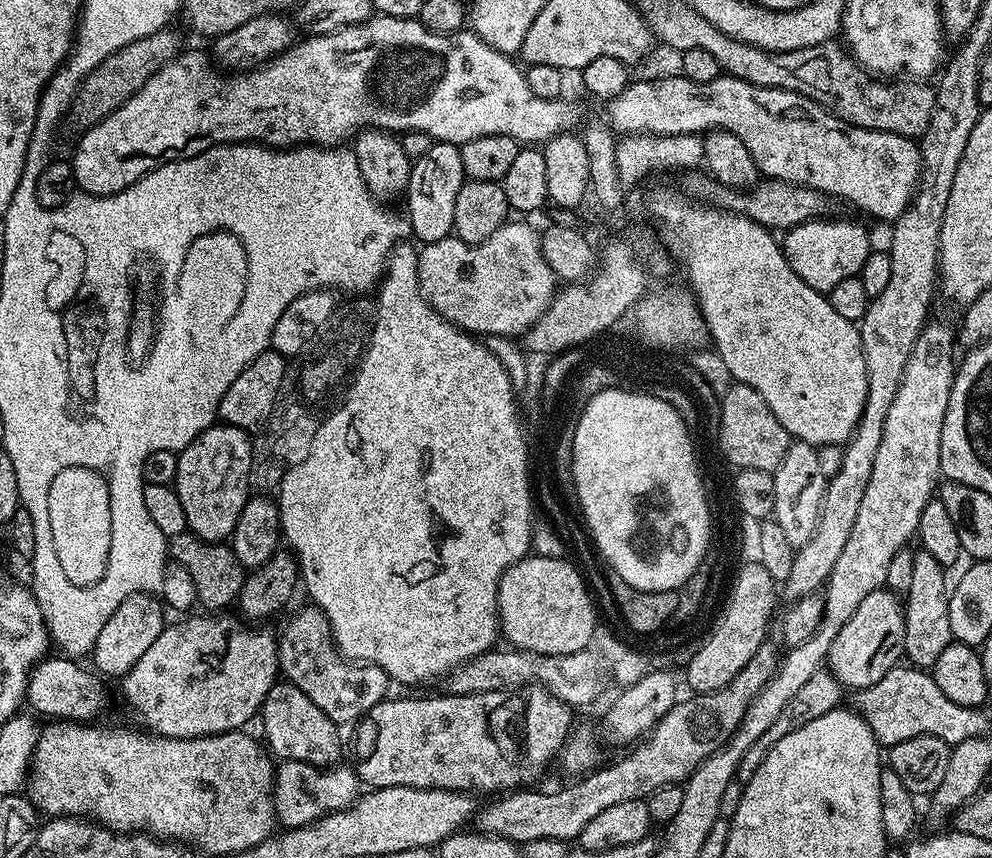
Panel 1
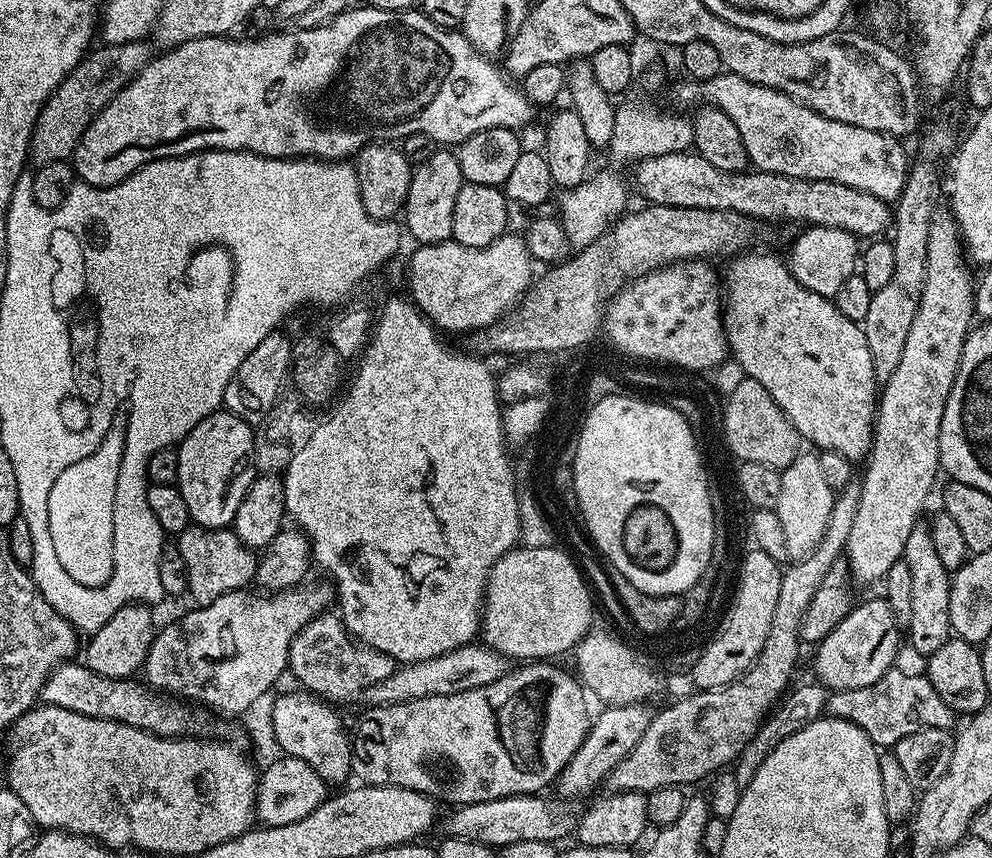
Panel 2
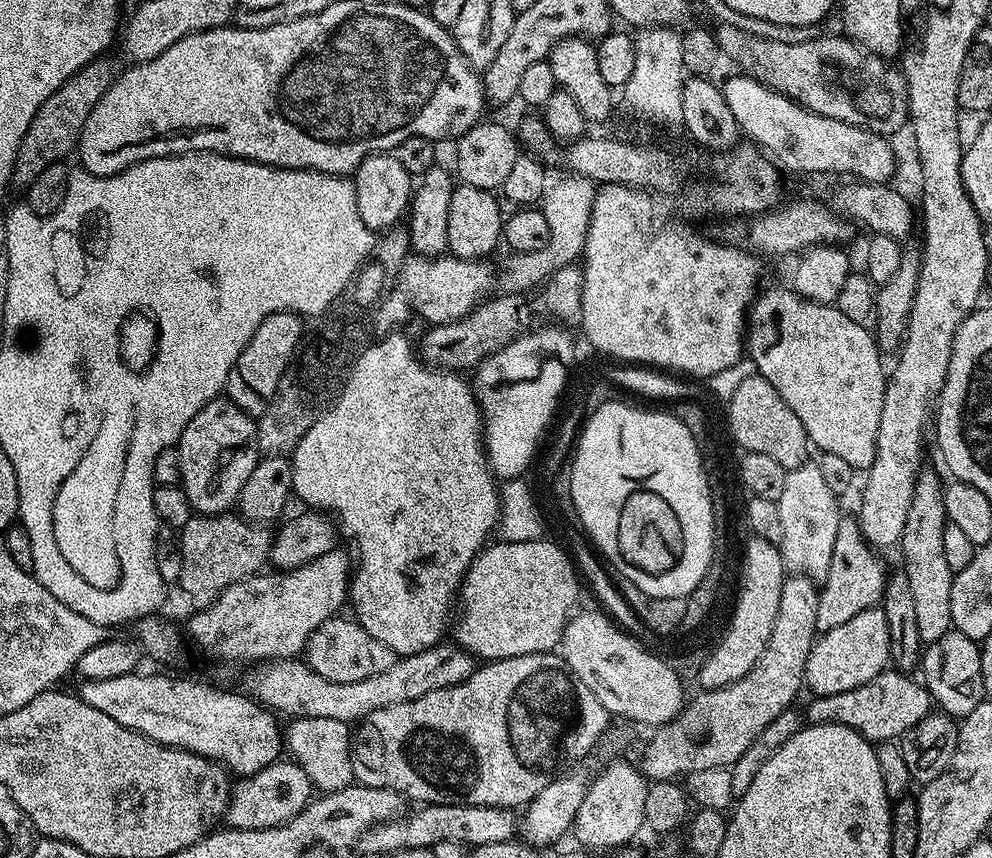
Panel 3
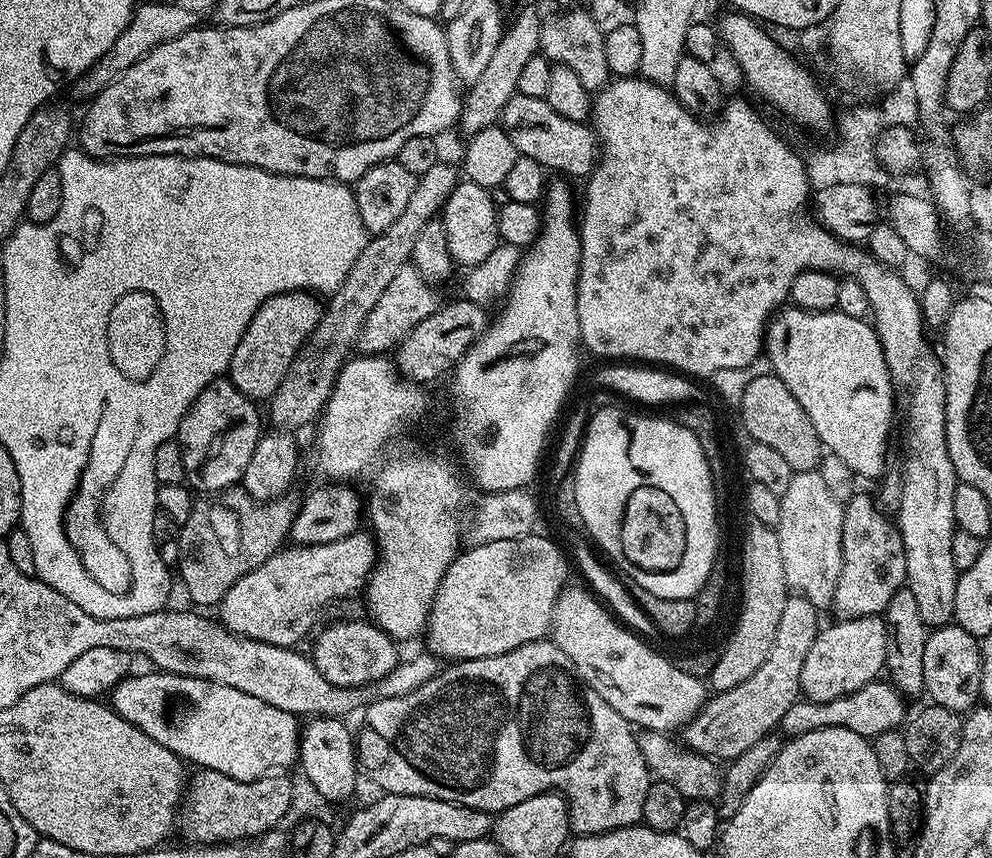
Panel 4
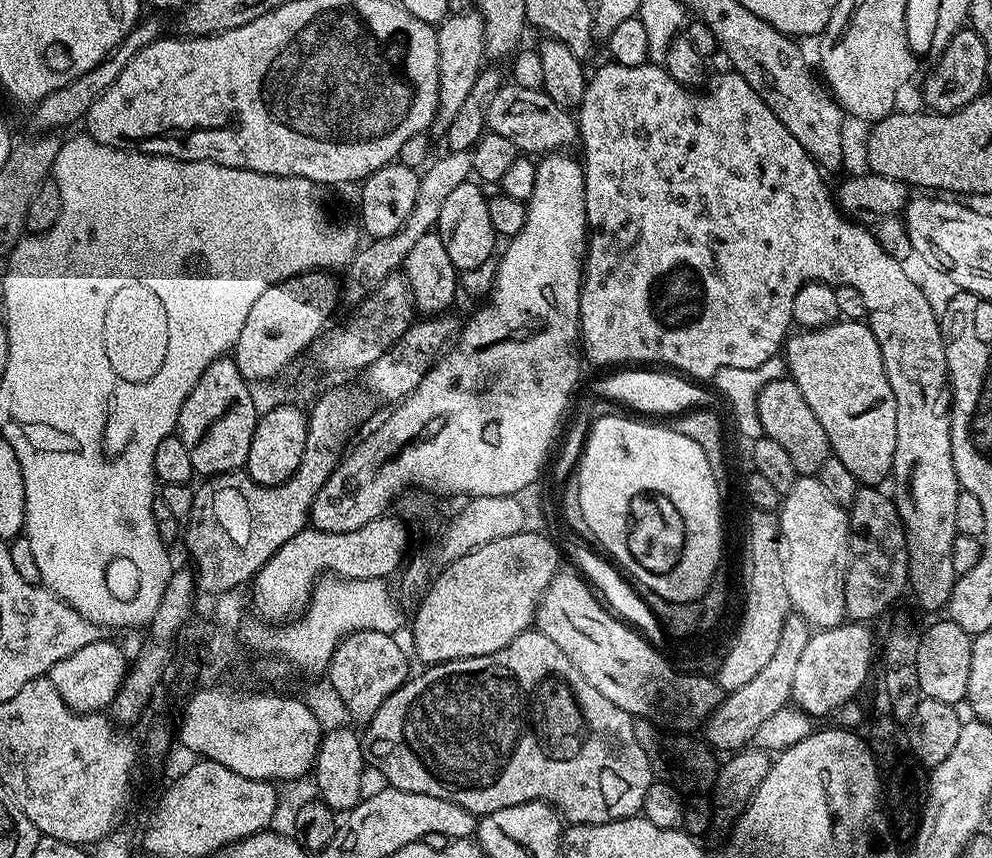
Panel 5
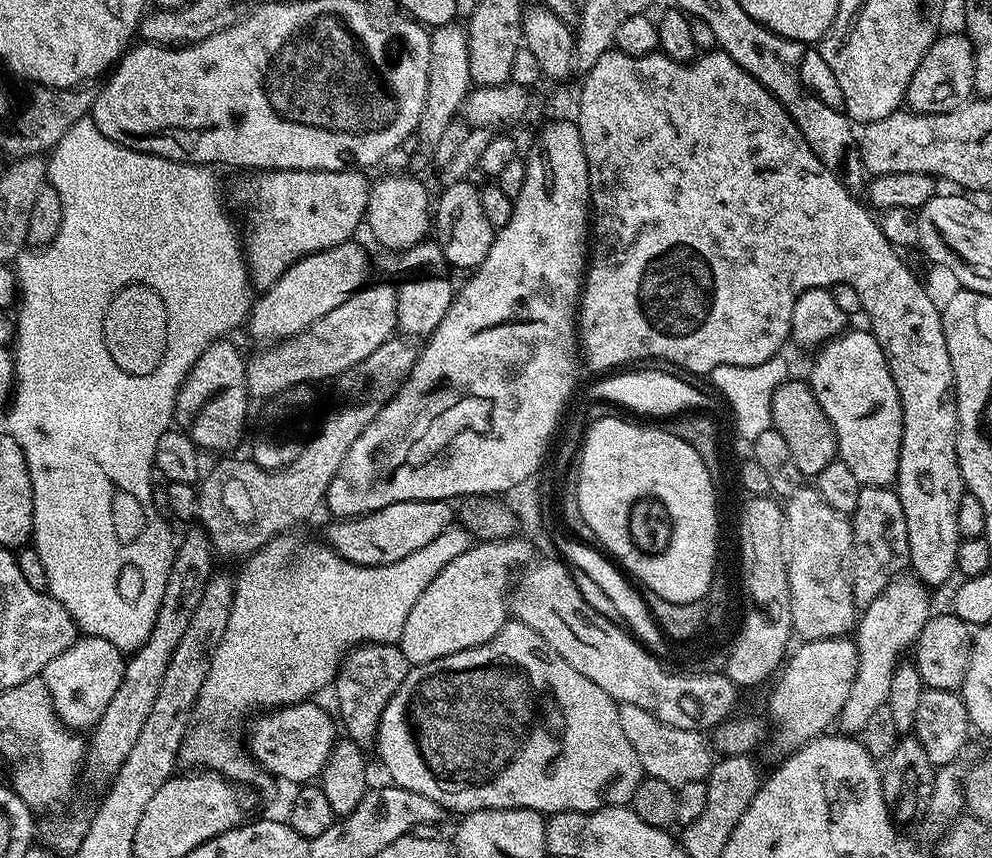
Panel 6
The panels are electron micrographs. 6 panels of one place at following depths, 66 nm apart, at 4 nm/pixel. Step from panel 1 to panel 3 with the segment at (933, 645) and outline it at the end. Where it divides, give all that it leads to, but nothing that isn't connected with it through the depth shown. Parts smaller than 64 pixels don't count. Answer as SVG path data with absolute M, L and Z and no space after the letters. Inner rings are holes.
M921 471L914 486L914 498L910 502L910 514L906 518L904 533L898 545L904 551L902 570L910 578L910 591L914 594L914 614L918 617L918 634L925 645L938 642L942 634L953 631L950 614L950 590L953 572L942 550L942 534L948 523L944 509L944 484L934 473Z

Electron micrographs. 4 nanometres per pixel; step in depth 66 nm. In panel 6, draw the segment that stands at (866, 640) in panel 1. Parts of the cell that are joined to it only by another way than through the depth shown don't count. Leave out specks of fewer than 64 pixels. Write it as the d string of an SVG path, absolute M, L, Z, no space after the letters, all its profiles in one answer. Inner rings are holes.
M839 636L806 640L799 646L797 652L795 649L787 657L782 671L771 685L772 697L768 700L768 712L776 723L776 744L784 754L791 754L803 744L825 735L831 729L828 727L837 723L858 670L855 639Z

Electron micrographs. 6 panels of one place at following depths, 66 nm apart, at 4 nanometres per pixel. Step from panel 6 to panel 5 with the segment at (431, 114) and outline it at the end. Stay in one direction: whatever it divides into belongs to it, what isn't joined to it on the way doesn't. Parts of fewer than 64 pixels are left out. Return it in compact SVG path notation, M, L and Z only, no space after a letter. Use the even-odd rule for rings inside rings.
M469 10L445 17L437 27L436 41L439 52L439 106L430 130L435 137L443 137L447 135L462 103L466 102L466 97L473 89L486 60L485 26L481 14Z

